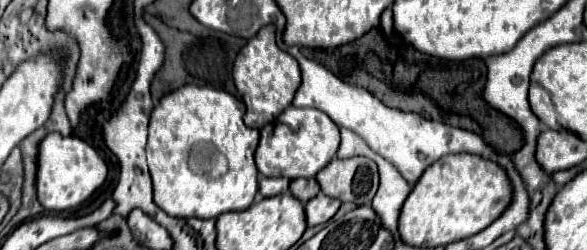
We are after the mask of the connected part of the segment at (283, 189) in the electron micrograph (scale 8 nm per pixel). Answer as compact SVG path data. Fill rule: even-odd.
M261 177L259 179L259 193L263 197L273 197L273 195L281 195L281 193L289 193L289 179L279 177Z

